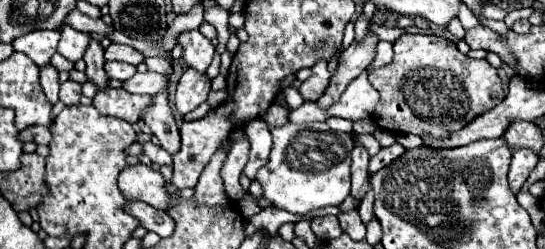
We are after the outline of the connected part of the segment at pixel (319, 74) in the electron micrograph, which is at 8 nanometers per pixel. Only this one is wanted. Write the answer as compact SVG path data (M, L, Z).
M326 61L316 63L312 67L312 75L298 89L300 95L302 95L302 99L304 101L316 101L324 93L326 85L328 85L328 79L330 79L330 73L326 69Z

